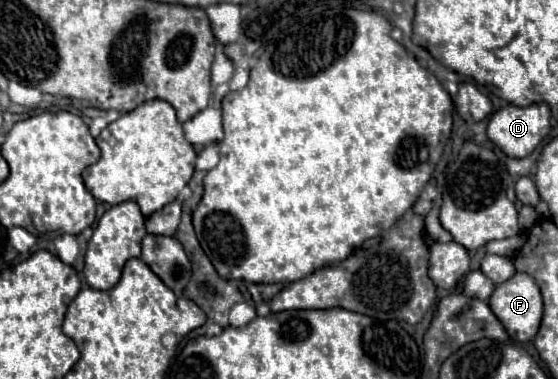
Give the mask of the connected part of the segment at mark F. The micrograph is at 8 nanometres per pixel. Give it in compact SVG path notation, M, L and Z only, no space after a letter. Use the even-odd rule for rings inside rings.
M516 272L510 280L498 284L488 304L514 342L530 342L536 336L540 328L540 320L542 320L542 296L540 296L540 288L536 286L530 274Z

